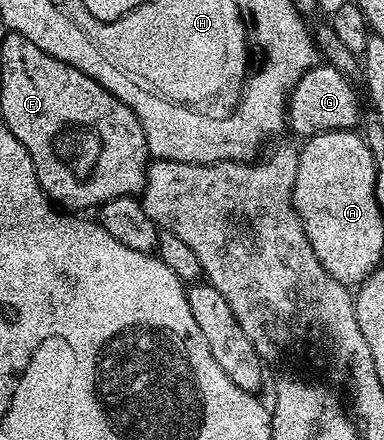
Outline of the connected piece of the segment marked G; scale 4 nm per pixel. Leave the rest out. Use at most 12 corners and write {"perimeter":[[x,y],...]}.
{"perimeter":[[326,62],[287,99],[287,128],[302,138],[358,129],[359,96]]}

